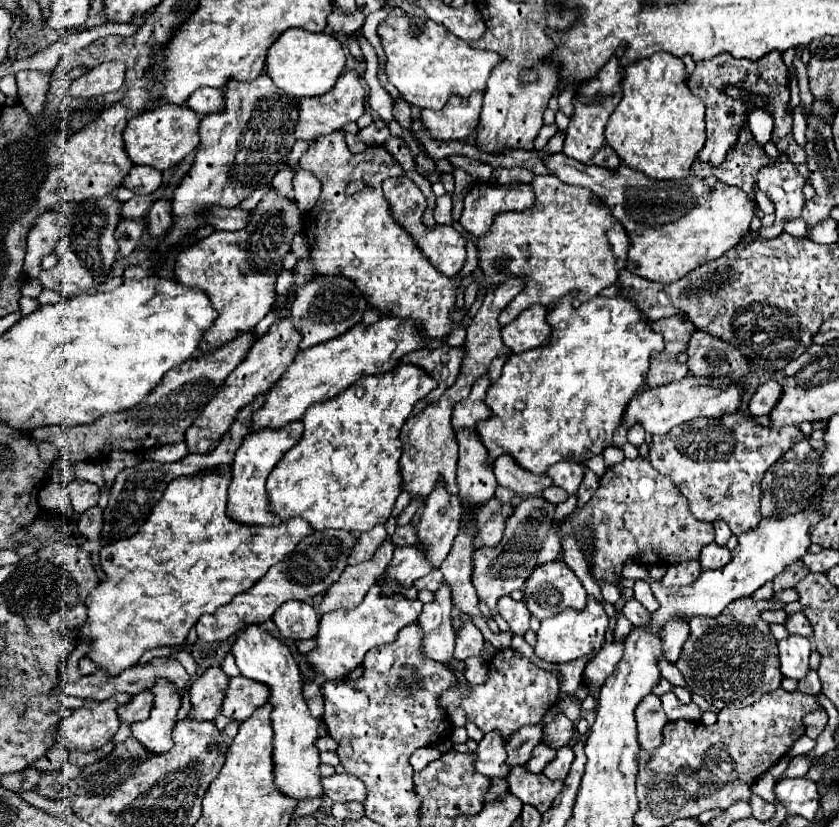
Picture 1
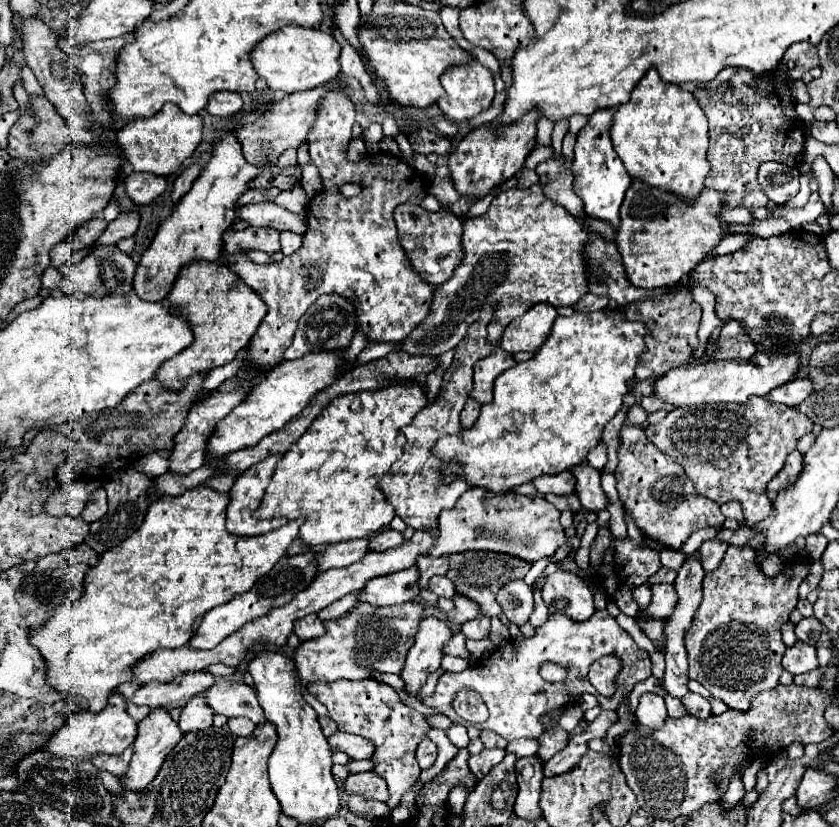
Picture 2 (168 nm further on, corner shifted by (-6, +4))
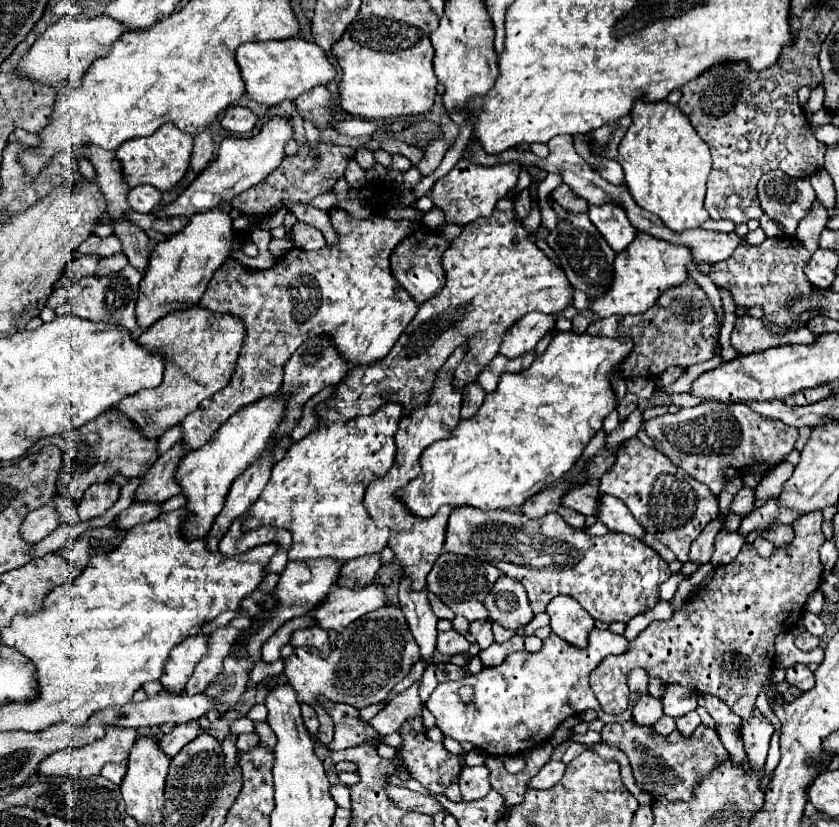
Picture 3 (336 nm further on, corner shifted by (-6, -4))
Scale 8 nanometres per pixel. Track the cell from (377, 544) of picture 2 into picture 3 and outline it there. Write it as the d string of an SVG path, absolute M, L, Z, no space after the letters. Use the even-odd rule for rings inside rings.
M379 553L351 559L341 569L341 583L343 583L343 587L351 587L351 589L357 589L361 585L369 585L373 581L375 573L379 571L379 567L381 567Z

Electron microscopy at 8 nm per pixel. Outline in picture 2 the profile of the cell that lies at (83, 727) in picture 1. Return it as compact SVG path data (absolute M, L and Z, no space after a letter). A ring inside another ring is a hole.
M113 693L109 703L99 713L81 711L69 717L67 725L61 727L53 739L47 743L47 751L59 757L73 757L73 759L93 759L95 755L121 755L127 747L133 745L137 735L137 721L125 711L125 697L121 693Z

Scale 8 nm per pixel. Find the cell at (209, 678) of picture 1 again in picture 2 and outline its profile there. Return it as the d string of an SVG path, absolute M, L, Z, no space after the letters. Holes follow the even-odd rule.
M199 693L199 695L195 695L195 697L183 707L183 713L181 713L177 725L179 725L179 729L181 729L183 733L187 733L187 731L201 731L201 729L211 727L213 715L215 715L215 713L213 713L213 709L207 707L203 693Z

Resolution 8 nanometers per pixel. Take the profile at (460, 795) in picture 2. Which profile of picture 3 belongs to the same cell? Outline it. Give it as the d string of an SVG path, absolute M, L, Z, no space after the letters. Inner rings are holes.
M485 765L481 767L463 767L459 785L461 785L461 799L463 801L473 801L473 799L483 799L491 791L489 783L489 769Z

